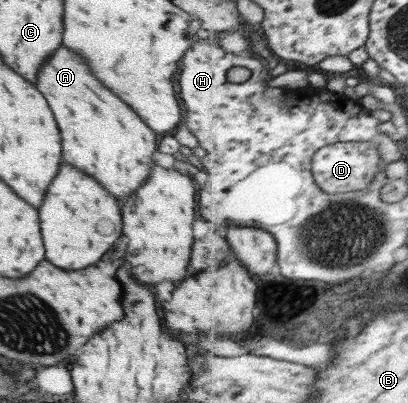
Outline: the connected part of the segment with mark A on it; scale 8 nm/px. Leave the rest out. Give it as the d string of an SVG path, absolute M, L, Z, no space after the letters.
M63 47L43 65L35 87L47 99L59 127L63 163L93 177L117 201L125 201L149 177L159 137L121 99L93 81L81 57Z

